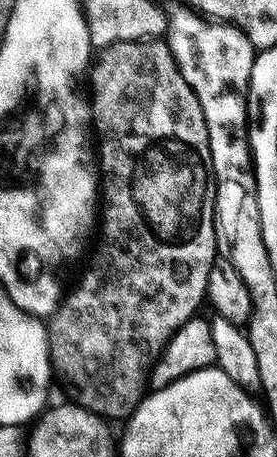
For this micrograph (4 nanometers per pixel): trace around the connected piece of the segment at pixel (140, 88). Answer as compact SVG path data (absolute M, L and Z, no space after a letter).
M140 40L137 42L115 42L112 46L104 46L94 55L93 61L89 67L89 79L91 78L91 94L89 90L89 105L91 108L91 124L93 127L94 137L97 139L97 170L99 181L101 183L101 217L97 222L97 235L99 234L99 243L95 246L95 255L91 258L91 263L87 266L87 275L79 282L79 287L76 290L71 290L62 295L60 304L49 317L46 319L45 325L47 328L47 347L51 353L51 369L54 377L63 385L63 390L68 394L70 401L77 406L84 406L89 412L99 415L100 418L114 420L126 420L131 417L131 414L139 403L143 401L149 390L149 379L151 377L151 367L154 366L160 354L163 353L167 346L167 341L171 339L176 332L181 328L181 324L185 324L189 319L196 317L199 305L204 305L207 298L207 281L209 280L209 272L212 266L217 261L217 251L215 249L215 212L217 209L217 183L214 173L211 169L211 149L209 148L209 132L205 124L205 116L201 112L201 104L197 100L197 96L193 92L193 88L189 88L189 84L185 80L185 76L181 72L181 68L177 64L177 60L173 56L170 46L163 40Z

